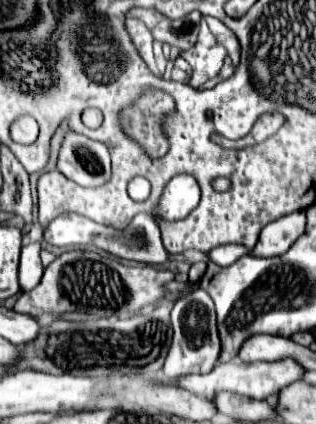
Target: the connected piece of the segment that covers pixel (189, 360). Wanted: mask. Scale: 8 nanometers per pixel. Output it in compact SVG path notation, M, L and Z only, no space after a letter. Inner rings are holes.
M202 288L188 292L186 296L176 300L170 316L172 316L174 340L172 340L166 364L162 368L164 376L174 378L174 376L184 376L184 374L210 372L220 354L220 340L216 332L216 312L214 312L214 302L210 300L210 294Z

